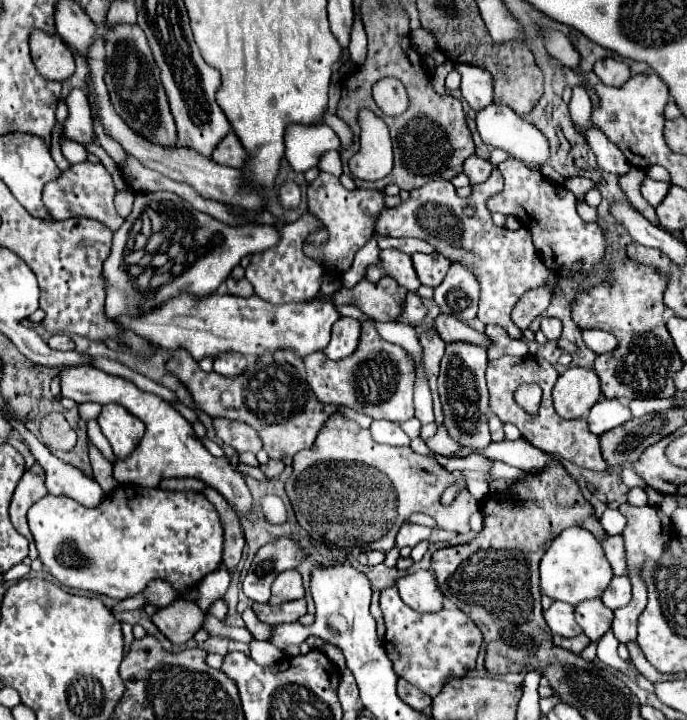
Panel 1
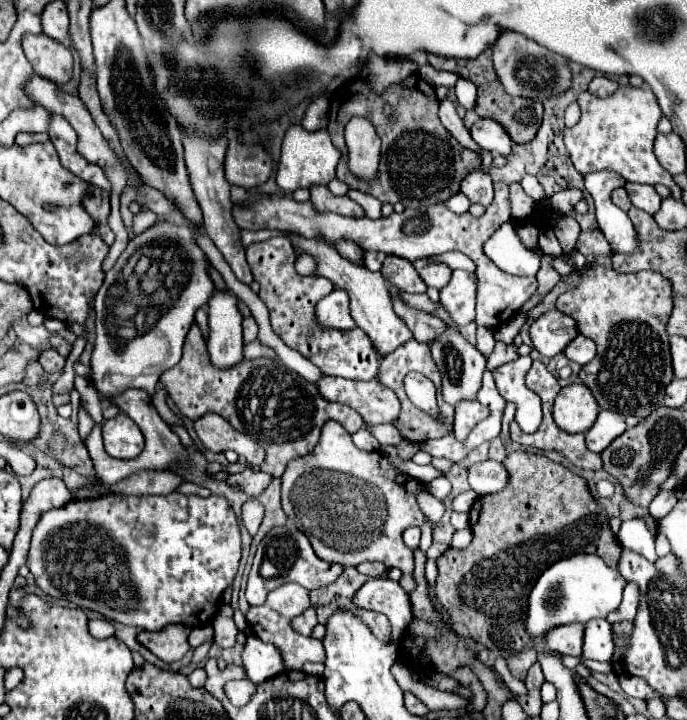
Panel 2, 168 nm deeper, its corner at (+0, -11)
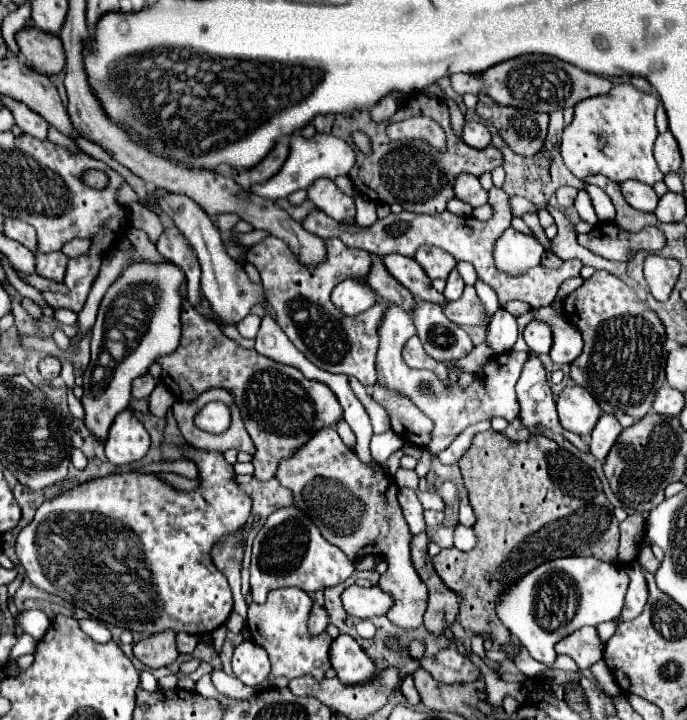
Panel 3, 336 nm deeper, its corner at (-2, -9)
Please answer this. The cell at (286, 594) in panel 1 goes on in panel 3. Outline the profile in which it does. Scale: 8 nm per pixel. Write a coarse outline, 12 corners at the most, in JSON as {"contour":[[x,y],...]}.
{"contour":[[304,590],[248,606],[250,636],[270,676],[324,678],[332,638],[306,630]]}

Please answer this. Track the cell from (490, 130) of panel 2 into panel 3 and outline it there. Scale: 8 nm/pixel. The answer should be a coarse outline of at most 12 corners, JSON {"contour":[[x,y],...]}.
{"contour":[[466,122],[462,140],[472,148],[492,144],[482,122]]}

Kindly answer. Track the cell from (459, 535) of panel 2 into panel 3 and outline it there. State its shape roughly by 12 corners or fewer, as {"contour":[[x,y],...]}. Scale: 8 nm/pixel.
{"contour":[[458,524],[454,528],[454,546],[472,550],[476,546],[474,530]]}

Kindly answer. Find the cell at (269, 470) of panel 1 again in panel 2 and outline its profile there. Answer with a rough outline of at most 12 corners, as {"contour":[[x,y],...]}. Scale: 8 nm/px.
{"contour":[[248,468],[230,474],[228,486],[258,498],[272,476]]}

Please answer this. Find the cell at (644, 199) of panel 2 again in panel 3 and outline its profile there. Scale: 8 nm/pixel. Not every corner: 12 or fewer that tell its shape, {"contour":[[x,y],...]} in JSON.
{"contour":[[622,182],[626,202],[642,212],[654,212],[658,196],[652,186]]}

